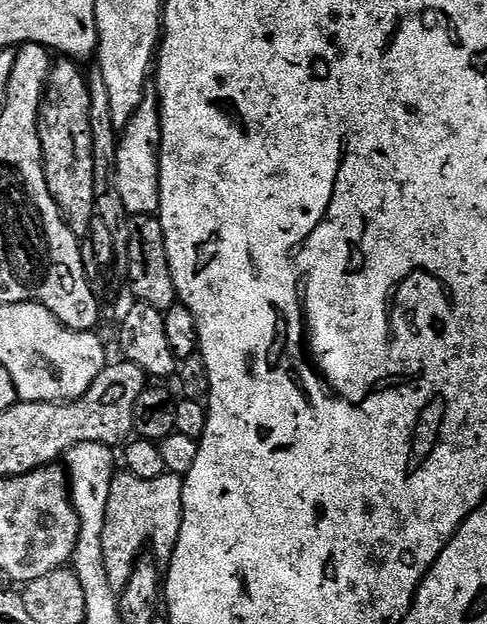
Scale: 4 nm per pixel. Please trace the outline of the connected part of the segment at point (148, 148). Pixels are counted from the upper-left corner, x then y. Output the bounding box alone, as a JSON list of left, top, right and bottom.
[117,91,160,216]

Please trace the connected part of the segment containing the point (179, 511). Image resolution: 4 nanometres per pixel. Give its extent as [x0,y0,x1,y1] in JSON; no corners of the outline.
[102,470,184,593]

